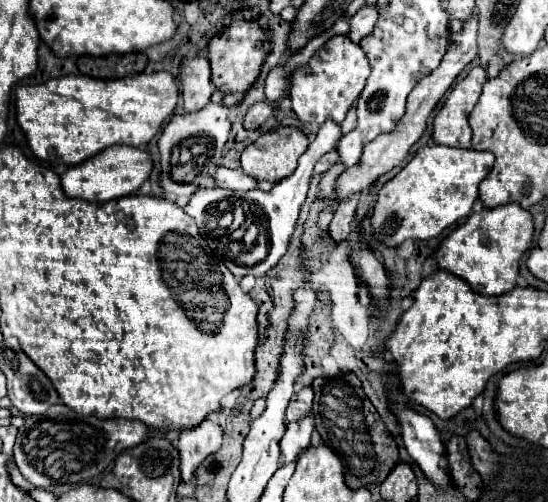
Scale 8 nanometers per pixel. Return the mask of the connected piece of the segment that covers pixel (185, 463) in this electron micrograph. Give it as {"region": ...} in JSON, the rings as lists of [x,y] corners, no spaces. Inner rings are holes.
{"region":[[[209,419],[199,423],[199,427],[195,427],[195,431],[183,431],[179,435],[179,447],[177,449],[179,449],[179,455],[181,455],[179,471],[181,471],[183,483],[187,483],[195,475],[197,467],[209,455],[219,451],[221,437],[223,437],[221,427],[215,425]]]}

